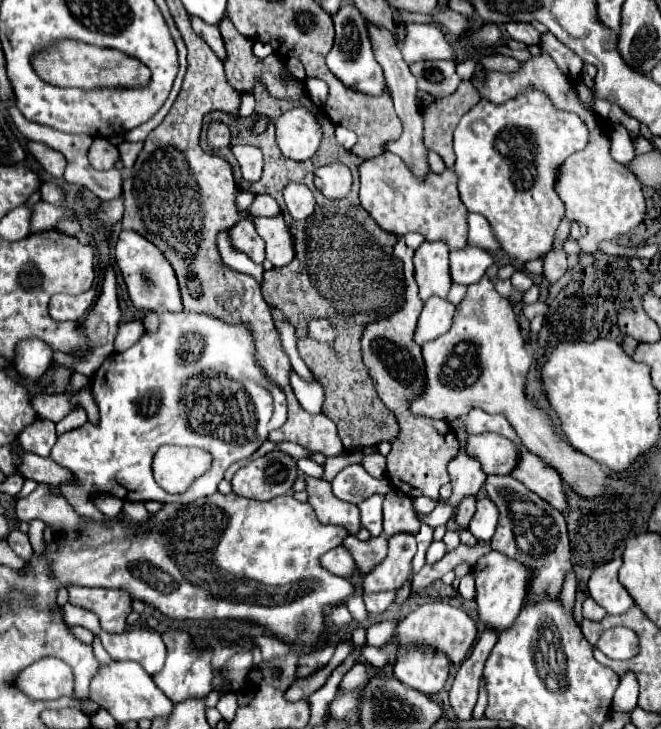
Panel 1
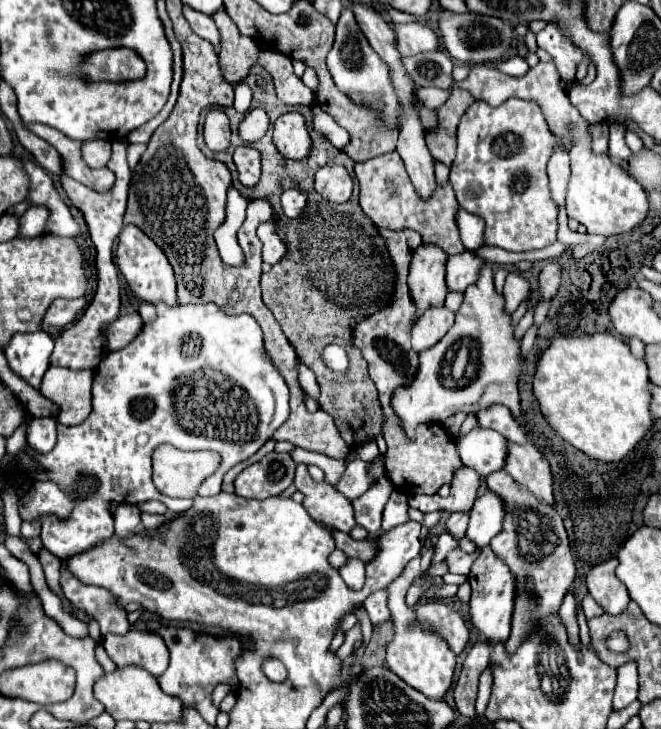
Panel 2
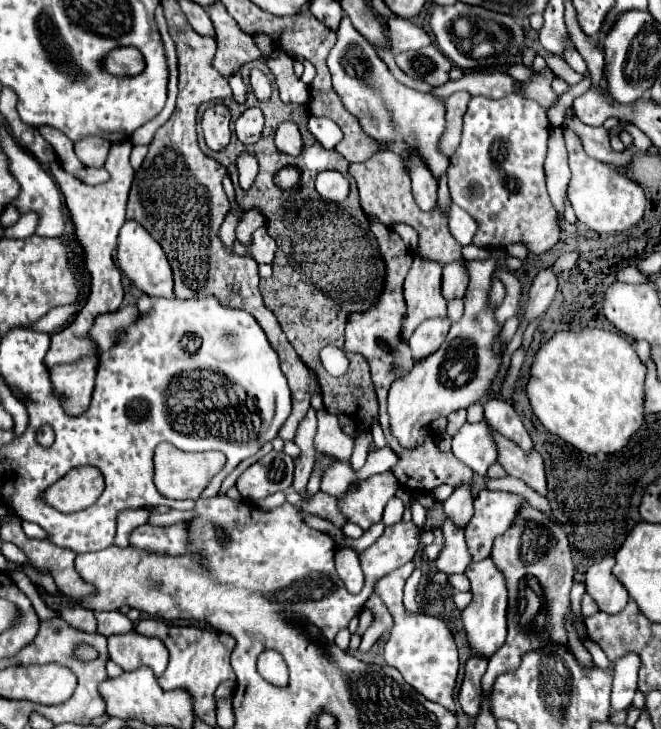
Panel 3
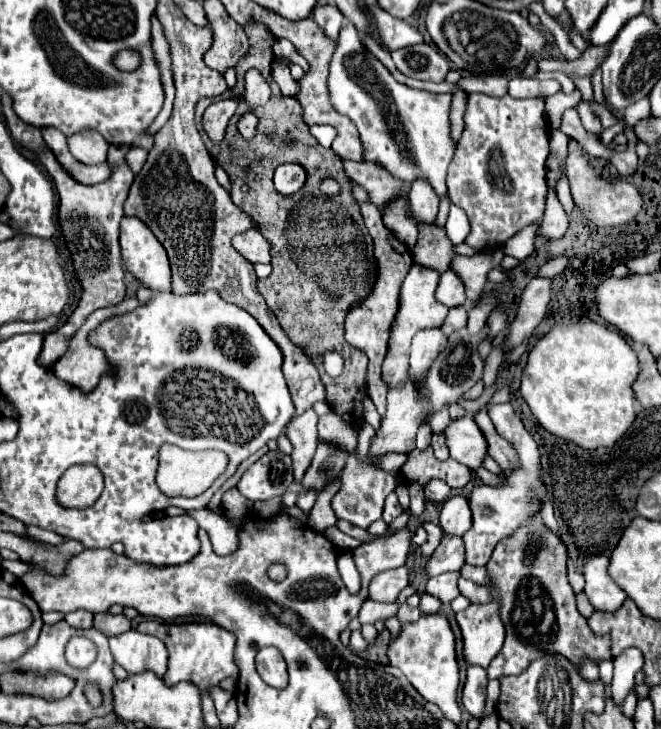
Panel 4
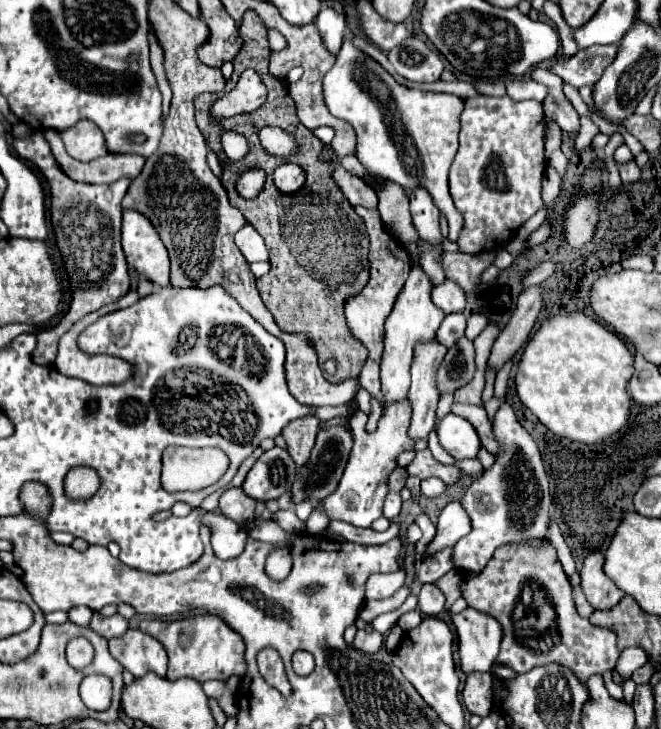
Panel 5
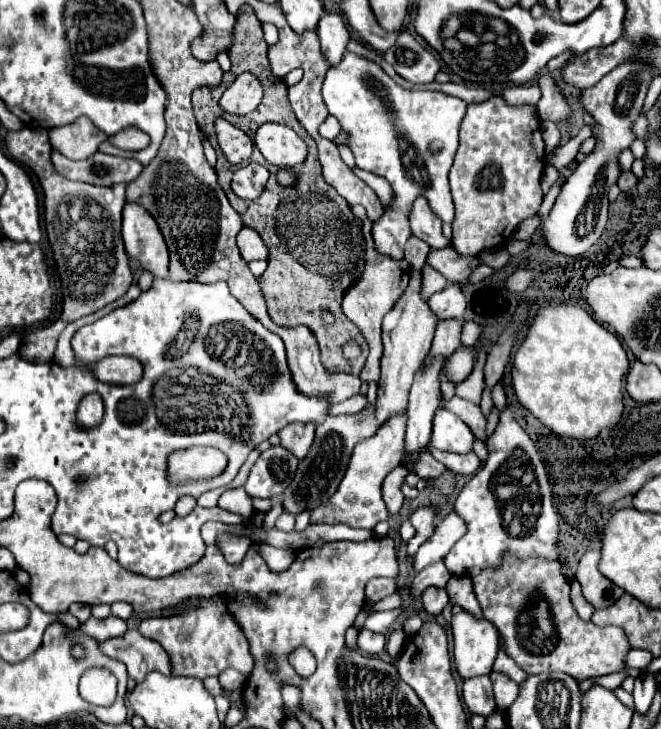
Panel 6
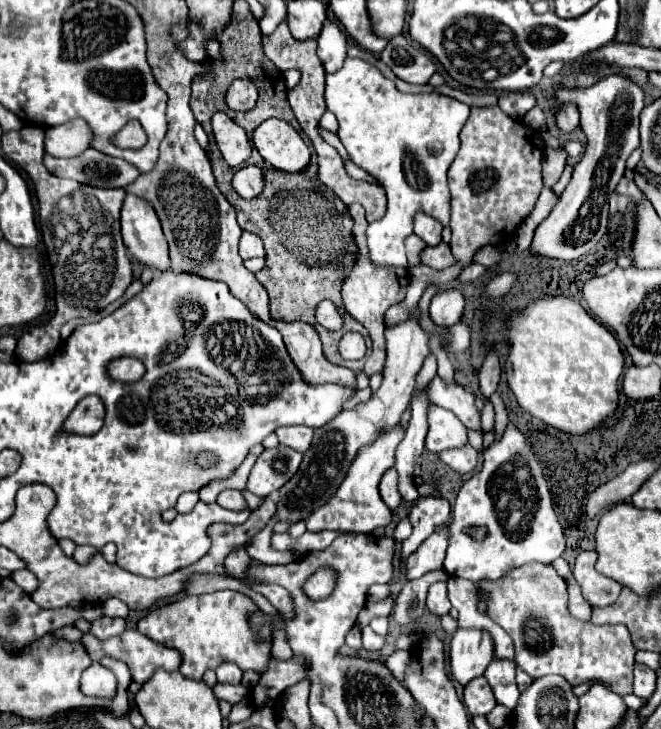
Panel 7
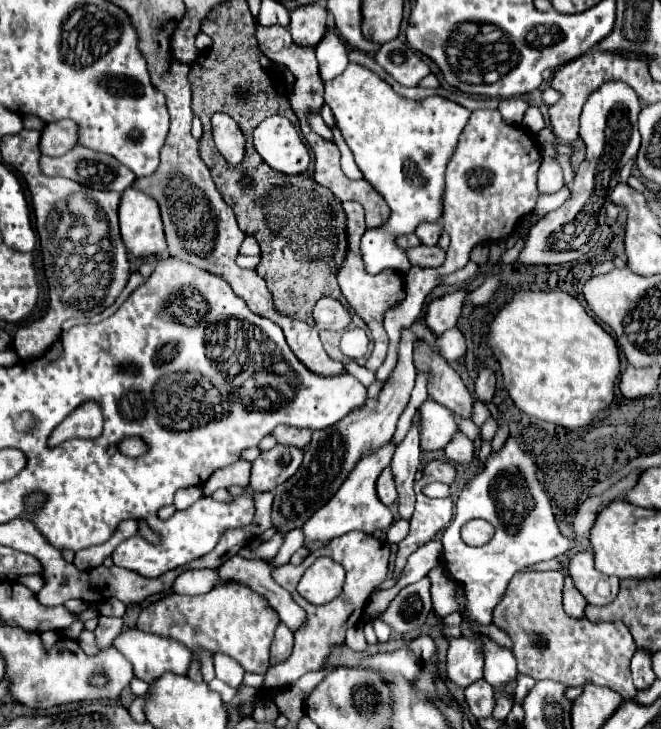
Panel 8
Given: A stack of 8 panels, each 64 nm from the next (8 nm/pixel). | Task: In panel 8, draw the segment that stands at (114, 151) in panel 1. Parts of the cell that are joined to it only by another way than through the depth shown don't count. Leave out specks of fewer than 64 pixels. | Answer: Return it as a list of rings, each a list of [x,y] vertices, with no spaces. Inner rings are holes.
[[[60,120],[46,124],[40,138],[40,150],[46,156],[64,156],[78,146],[80,128],[74,120]]]

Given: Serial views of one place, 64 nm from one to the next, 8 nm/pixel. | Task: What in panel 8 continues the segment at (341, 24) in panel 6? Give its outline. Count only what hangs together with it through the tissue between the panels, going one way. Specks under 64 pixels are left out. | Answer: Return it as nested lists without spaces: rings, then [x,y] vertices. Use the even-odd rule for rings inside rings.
[[[328,28],[326,36],[318,42],[316,56],[318,56],[318,62],[320,62],[322,80],[330,80],[330,78],[342,74],[342,70],[348,66],[346,42],[330,28]]]

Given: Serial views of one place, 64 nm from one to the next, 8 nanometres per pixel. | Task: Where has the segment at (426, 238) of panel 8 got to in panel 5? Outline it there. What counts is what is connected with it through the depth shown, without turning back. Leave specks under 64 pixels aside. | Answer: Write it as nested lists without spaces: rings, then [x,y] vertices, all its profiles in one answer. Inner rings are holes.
[[[416,188],[410,194],[410,212],[412,212],[414,228],[420,238],[428,238],[428,242],[440,244],[445,251],[460,252],[457,243],[446,240],[440,234],[440,228],[438,228],[440,212],[438,212],[438,208],[426,188]]]

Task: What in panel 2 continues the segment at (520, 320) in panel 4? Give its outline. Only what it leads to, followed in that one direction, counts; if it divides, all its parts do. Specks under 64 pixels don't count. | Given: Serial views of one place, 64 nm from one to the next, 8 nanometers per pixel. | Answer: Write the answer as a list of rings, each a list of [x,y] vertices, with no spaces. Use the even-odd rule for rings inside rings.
[[[548,262],[542,268],[542,272],[540,272],[540,294],[542,294],[542,300],[548,300],[548,298],[552,298],[558,292],[560,276],[562,276],[562,266],[558,262]]]

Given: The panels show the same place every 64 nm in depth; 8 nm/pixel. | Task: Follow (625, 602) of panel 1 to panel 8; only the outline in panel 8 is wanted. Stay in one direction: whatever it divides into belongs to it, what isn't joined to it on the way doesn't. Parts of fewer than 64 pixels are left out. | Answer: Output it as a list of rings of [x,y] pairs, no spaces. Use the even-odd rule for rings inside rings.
[[[590,550],[578,552],[570,566],[568,572],[582,592],[582,596],[588,600],[588,604],[594,606],[604,606],[610,604],[616,594],[618,594],[618,584],[620,580],[614,576],[606,576],[594,568],[594,554]]]

